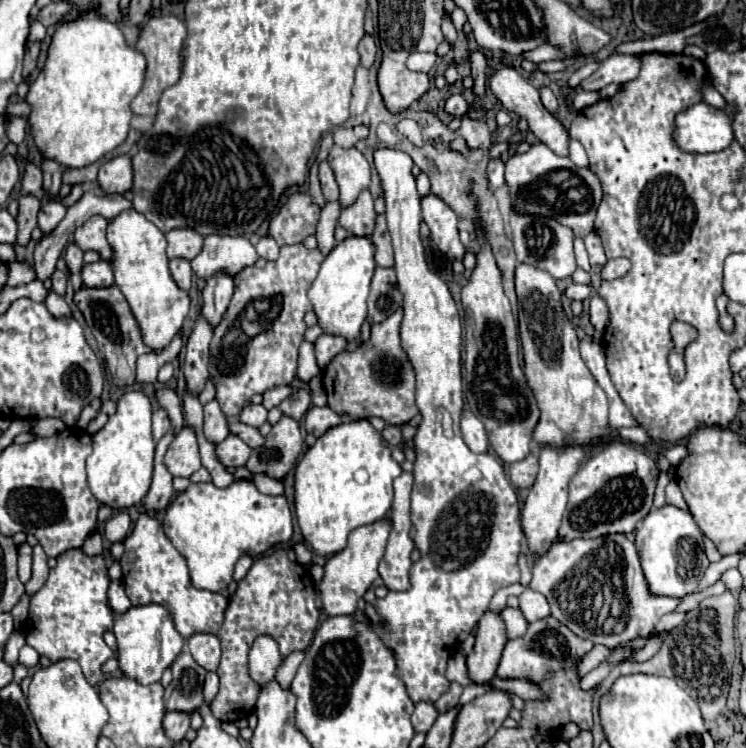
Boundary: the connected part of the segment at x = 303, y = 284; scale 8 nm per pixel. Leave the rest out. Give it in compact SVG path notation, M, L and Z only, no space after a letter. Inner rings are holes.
M291 244L281 246L281 254L277 260L257 260L253 266L243 268L235 276L235 292L231 304L223 314L221 322L213 328L209 360L209 378L217 388L217 402L229 418L239 416L253 394L263 394L271 388L285 386L295 378L299 346L305 340L307 330L303 316L313 308L311 300L307 298L307 292L323 260L325 256L319 250L309 250L305 248L305 244Z

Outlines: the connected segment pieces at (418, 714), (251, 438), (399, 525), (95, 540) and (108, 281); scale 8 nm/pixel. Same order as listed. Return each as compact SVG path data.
M417 702L415 704L415 712L411 716L415 732L427 732L433 726L433 722L437 720L437 716L439 716L439 712L437 712L435 704L431 704L431 702Z
M235 422L235 424L229 424L229 430L233 434L237 434L249 448L261 448L265 444L265 438L259 434L259 430L257 428L251 428L247 424Z
M403 472L393 480L395 498L391 504L391 520L393 530L389 534L385 556L379 564L379 574L389 590L409 590L409 570L411 570L411 552L415 542L411 538L411 520L409 520L409 496L413 486L413 474Z
M95 532L93 536L89 536L89 540L85 540L85 544L83 544L83 550L85 550L85 552L89 552L91 556L93 556L93 554L97 554L97 552L103 552L101 534L99 534L99 532Z
M99 260L93 264L83 266L83 284L89 288L99 288L99 286L113 286L113 268L107 260Z

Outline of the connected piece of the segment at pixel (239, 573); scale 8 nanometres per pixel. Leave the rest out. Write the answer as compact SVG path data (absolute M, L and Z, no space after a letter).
M241 556L241 560L235 564L233 580L235 580L235 582L241 582L241 580L247 576L247 572L249 572L251 564L253 564L253 558L249 558L249 556Z

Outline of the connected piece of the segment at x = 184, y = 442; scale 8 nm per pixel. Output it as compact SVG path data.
M189 424L183 426L183 430L169 444L169 450L165 454L165 466L173 476L183 478L189 478L193 472L201 468L197 434Z

